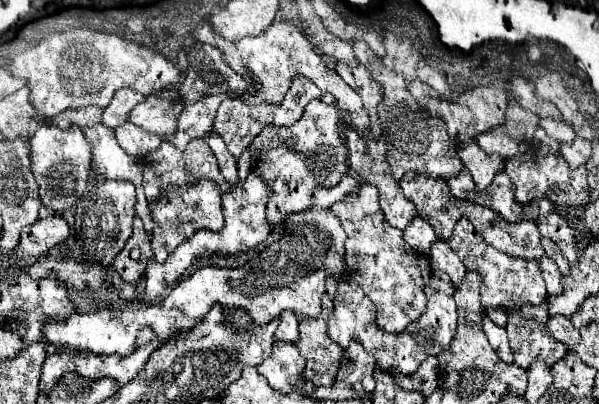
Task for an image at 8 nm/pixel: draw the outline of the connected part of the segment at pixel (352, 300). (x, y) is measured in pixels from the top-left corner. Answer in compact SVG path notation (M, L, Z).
M428 255L418 257L418 267L422 273L422 281L426 283L424 293L428 295L428 307L416 323L404 329L404 333L392 335L380 331L380 327L376 325L376 309L372 301L362 293L362 288L347 281L340 281L334 297L334 313L328 321L328 335L342 349L348 347L350 339L356 339L368 353L372 353L372 357L376 357L384 371L398 369L400 373L414 373L428 355L438 355L444 349L448 349L450 341L456 335L456 303L454 303L456 287L452 285L450 277L444 271L432 265L432 259Z

